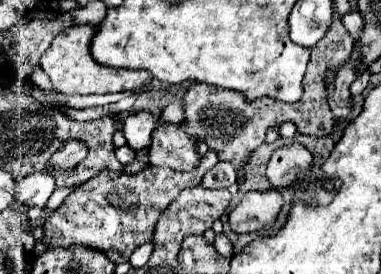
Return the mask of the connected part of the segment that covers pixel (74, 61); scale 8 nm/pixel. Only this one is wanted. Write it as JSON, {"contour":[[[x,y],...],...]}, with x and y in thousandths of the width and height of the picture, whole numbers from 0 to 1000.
{"contour":[[[192,91],[160,113],[139,150],[134,172],[108,208],[113,259],[134,281],[134,303],[150,332],[176,347],[276,347],[276,339],[312,339],[312,332],[360,332],[375,325],[402,296],[391,259],[349,259],[349,252],[297,252],[260,237],[234,193],[234,150],[249,135],[255,99],[244,91]]]}

